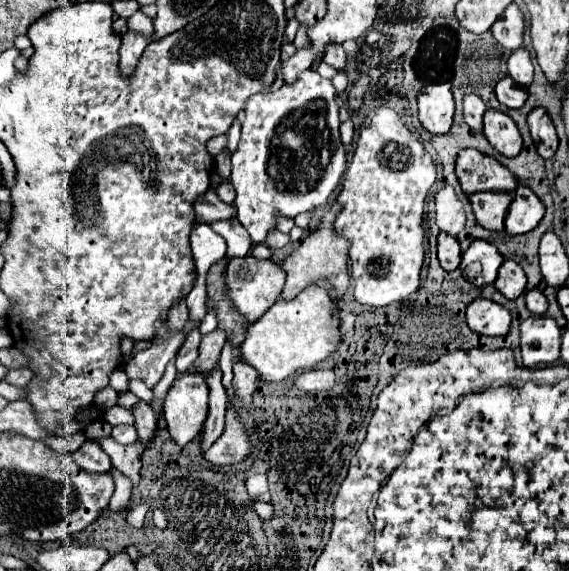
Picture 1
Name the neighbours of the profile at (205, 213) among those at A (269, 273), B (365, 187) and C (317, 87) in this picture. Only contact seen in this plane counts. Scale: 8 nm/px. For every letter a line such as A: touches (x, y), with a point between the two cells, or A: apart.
A: apart
B: apart
C: touches (235, 210)

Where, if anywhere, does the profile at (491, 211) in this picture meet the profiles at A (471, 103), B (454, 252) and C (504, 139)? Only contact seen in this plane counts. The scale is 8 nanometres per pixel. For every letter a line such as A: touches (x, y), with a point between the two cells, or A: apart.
A: apart
B: apart
C: apart

